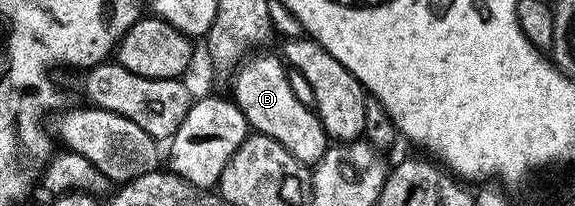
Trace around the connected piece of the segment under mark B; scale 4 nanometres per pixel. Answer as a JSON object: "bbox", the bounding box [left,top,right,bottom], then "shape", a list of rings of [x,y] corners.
{"bbox":[232,53,332,165],"shape":[[[262,53],[251,54],[232,75],[234,104],[240,109],[240,113],[244,113],[247,124],[257,134],[272,137],[272,141],[284,145],[284,149],[288,149],[288,153],[292,153],[296,161],[307,165],[318,164],[332,140],[317,111],[313,106],[303,105],[296,93],[292,93],[287,64],[277,54],[258,54]]]}

